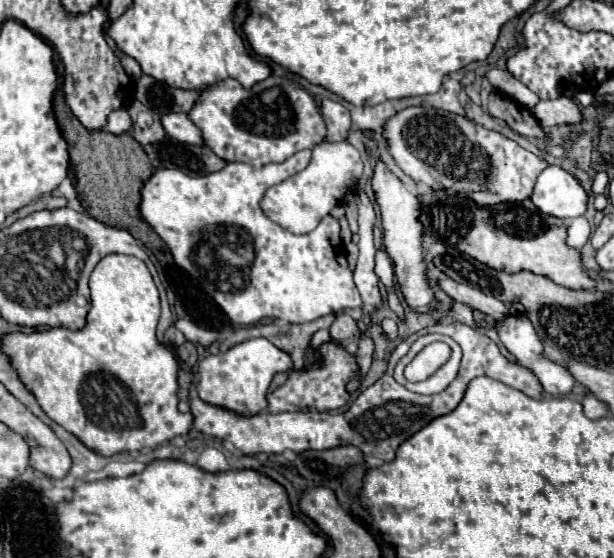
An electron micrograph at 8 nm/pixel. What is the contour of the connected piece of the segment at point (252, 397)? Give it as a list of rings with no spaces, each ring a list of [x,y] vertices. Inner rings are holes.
[[[254,337],[230,347],[224,353],[216,353],[202,359],[198,365],[196,391],[200,399],[204,399],[206,403],[234,409],[244,415],[256,415],[260,409],[266,407],[266,391],[280,369],[282,371],[294,369],[290,355],[272,345],[268,339]]]

